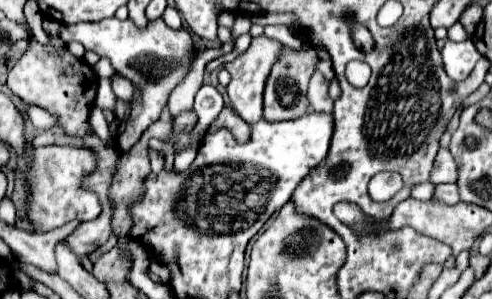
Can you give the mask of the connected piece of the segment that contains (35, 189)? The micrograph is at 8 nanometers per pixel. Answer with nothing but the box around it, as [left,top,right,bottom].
[28,146,102,232]

